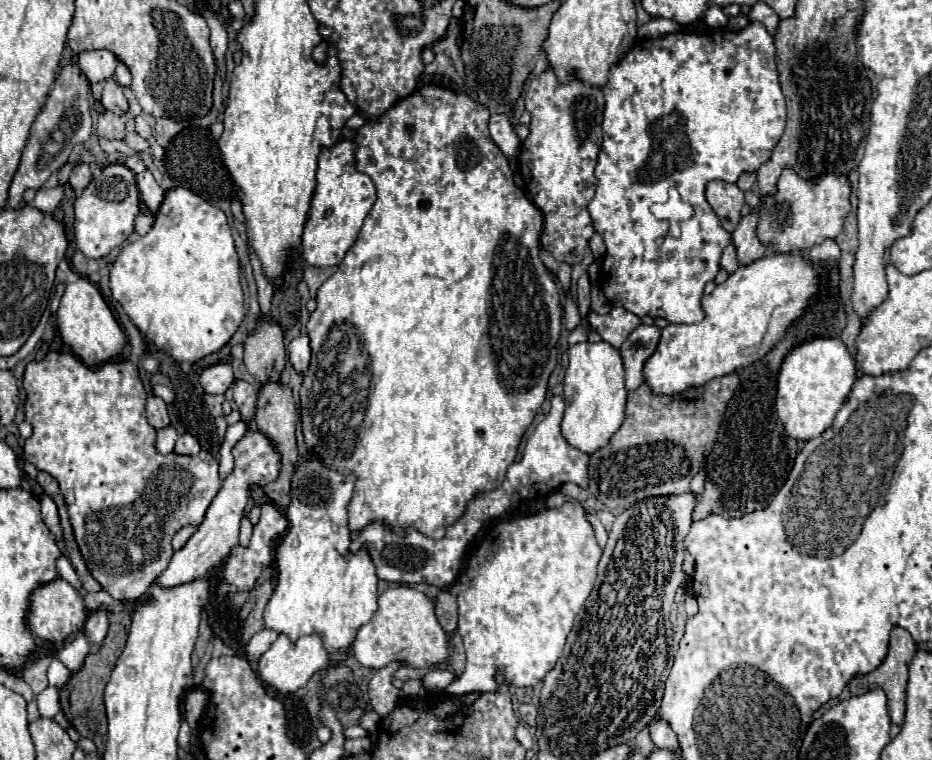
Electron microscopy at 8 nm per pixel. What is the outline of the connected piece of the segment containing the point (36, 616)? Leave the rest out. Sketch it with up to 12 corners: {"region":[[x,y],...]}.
{"region":[[62,578],[30,596],[26,626],[52,644],[84,630],[86,608]]}

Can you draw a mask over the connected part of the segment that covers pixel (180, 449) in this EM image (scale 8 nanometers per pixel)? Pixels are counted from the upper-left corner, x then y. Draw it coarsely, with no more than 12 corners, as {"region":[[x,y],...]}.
{"region":[[192,434],[178,438],[176,454],[200,452],[200,444]]}

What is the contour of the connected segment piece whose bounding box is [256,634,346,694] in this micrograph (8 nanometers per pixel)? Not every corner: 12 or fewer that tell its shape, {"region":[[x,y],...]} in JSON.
{"region":[[280,634],[258,658],[258,680],[282,694],[302,688],[330,662],[322,638],[292,644]]}

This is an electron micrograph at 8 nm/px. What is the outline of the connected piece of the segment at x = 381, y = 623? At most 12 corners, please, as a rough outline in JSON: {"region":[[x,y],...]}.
{"region":[[408,586],[378,596],[352,644],[374,670],[430,668],[450,638],[434,602]]}

